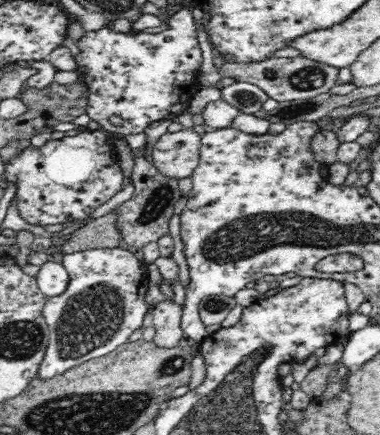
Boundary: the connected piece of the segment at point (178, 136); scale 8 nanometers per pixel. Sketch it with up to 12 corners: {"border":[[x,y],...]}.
{"border":[[191,129],[154,143],[153,165],[163,175],[191,177],[202,136]]}

